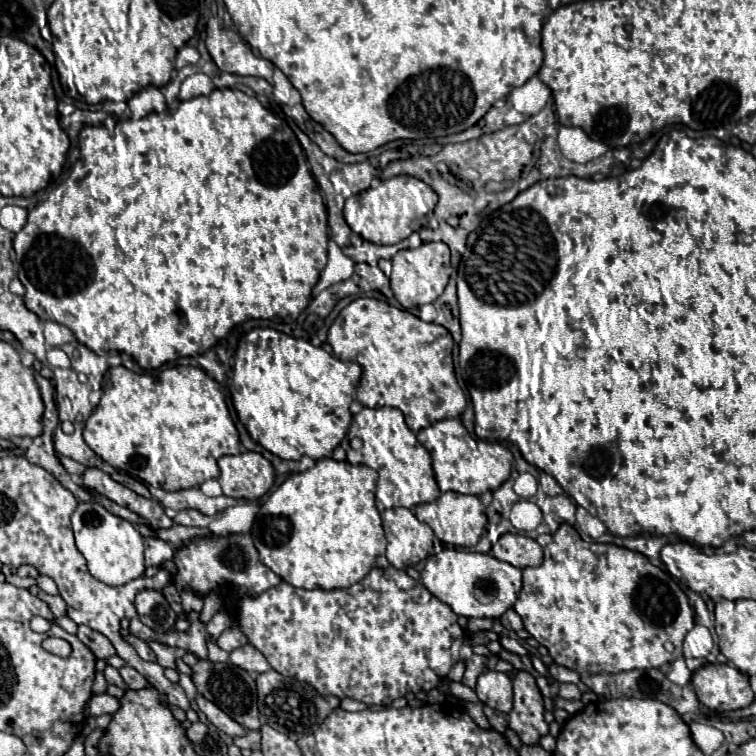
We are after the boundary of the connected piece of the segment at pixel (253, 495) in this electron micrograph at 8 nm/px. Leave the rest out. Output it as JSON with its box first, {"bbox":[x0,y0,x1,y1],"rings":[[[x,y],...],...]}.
{"bbox":[218,451,274,499],"rings":[[[244,451],[218,459],[224,495],[234,499],[260,499],[274,485],[274,467],[260,453]]]}

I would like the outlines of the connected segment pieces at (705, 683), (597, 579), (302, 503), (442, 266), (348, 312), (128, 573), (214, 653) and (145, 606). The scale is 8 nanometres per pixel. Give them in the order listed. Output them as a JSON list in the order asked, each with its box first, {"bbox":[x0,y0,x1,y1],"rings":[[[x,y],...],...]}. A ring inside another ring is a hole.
[{"bbox":[692,665,754,711],"rings":[[[702,665],[692,675],[692,687],[698,701],[714,711],[742,709],[754,701],[748,677],[730,665]]]},{"bbox":[514,523,694,673],"rings":[[[568,523],[558,527],[552,543],[544,549],[542,565],[522,569],[522,591],[518,593],[514,611],[522,617],[524,629],[566,669],[620,673],[630,669],[654,669],[682,657],[682,641],[694,625],[694,609],[674,577],[652,565],[644,555],[616,545],[586,543],[592,553],[586,555],[598,561],[582,559],[576,551],[576,539],[570,537],[570,529]]]},{"bbox":[252,457,387,589],"rings":[[[324,457],[304,473],[288,477],[270,497],[262,503],[260,513],[252,527],[252,539],[260,551],[260,559],[278,577],[292,587],[302,589],[340,589],[358,583],[376,563],[376,557],[384,555],[387,540],[382,529],[380,513],[374,505],[378,473],[366,465],[350,465],[348,461],[334,461]]]},{"bbox":[390,243,450,309],"rings":[[[422,243],[418,249],[404,249],[392,257],[392,275],[390,287],[394,297],[404,309],[414,309],[426,303],[434,303],[444,287],[448,285],[450,277],[450,249],[444,243]]]},{"bbox":[328,297,466,433],"rings":[[[364,297],[340,311],[328,331],[328,343],[338,359],[356,361],[362,367],[356,399],[364,407],[388,405],[400,409],[414,433],[436,421],[462,415],[466,397],[454,375],[454,341],[442,325],[424,323],[408,311]]]},{"bbox":[72,501,144,585],"rings":[[[90,501],[78,503],[72,515],[72,529],[76,547],[88,561],[88,571],[98,581],[106,585],[124,585],[144,575],[144,539],[130,521],[112,515],[102,505]]]},{"bbox":[208,641,228,663],"rings":[[[208,641],[208,659],[212,663],[216,663],[216,661],[228,661],[228,653],[222,651],[214,641]]]},{"bbox":[136,591,176,633],"rings":[[[140,591],[136,595],[136,611],[140,621],[156,633],[164,633],[174,627],[176,613],[160,591]]]}]

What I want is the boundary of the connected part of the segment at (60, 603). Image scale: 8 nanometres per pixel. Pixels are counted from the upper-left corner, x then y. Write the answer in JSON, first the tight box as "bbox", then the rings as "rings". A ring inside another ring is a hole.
{"bbox":[30,585,66,619],"rings":[[[32,585],[32,587],[30,587],[30,591],[32,591],[34,595],[38,595],[38,597],[40,597],[48,607],[50,607],[50,611],[54,613],[54,617],[56,617],[56,619],[66,615],[66,601],[64,601],[60,595],[56,595],[56,597],[46,595],[46,593],[44,593],[44,591],[40,591],[36,585]]]}

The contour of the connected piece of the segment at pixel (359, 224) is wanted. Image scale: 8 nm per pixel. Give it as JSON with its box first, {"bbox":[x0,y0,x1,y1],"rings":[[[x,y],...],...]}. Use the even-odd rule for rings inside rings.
{"bbox":[344,175,438,245],"rings":[[[398,175],[382,181],[376,189],[366,189],[364,193],[346,199],[344,217],[350,229],[366,241],[372,241],[376,245],[394,245],[419,231],[426,215],[433,213],[436,203],[438,195],[430,185],[410,175]]]}

